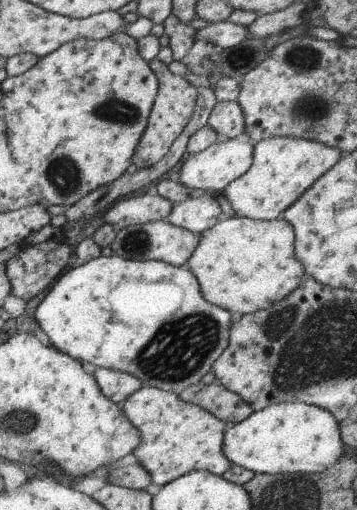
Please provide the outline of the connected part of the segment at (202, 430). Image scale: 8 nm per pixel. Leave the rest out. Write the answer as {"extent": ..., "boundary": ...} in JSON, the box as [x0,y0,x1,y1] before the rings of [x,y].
{"extent":[121,385,232,489],"boundary":[[[142,385],[121,404],[121,409],[140,433],[139,445],[132,454],[149,473],[153,489],[195,470],[221,476],[232,466],[222,454],[226,423],[202,407],[183,401],[178,394]]]}

